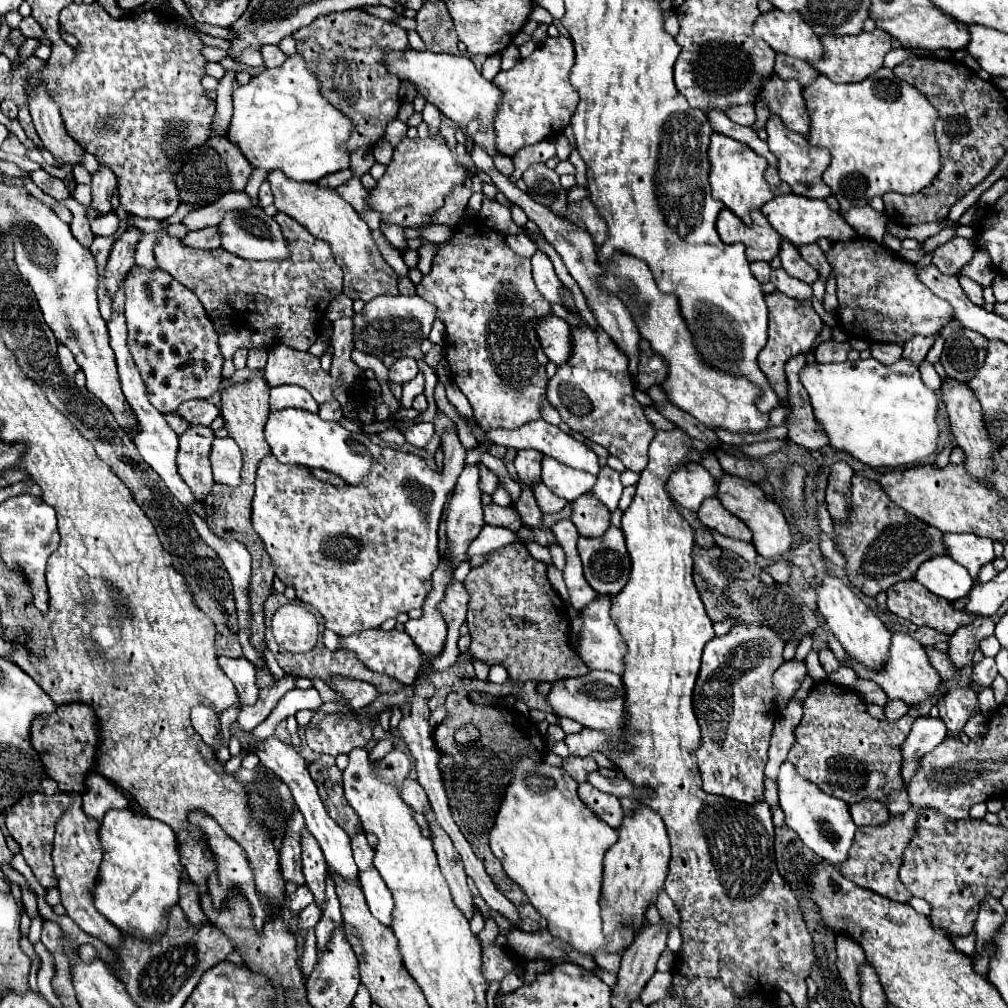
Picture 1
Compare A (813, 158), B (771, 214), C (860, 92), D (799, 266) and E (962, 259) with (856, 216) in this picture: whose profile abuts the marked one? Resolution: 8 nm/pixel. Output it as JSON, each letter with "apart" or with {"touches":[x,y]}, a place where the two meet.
{"A":"apart","B":{"touches":[849,225]},"C":{"touches":[853,207]},"D":"apart","E":"apart"}

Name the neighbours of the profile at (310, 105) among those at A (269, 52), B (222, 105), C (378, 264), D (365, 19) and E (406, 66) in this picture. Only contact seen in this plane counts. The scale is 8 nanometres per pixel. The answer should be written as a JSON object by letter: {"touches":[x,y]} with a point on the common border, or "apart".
{"A":{"touches":[279,65]},"B":{"touches":[232,109]},"C":{"touches":[292,178]},"D":{"touches":[328,100]},"E":"apart"}

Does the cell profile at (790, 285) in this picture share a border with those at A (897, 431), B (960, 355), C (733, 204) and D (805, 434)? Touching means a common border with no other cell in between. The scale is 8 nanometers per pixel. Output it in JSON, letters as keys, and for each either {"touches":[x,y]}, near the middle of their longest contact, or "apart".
{"A":"apart","B":"apart","C":"apart","D":"apart"}

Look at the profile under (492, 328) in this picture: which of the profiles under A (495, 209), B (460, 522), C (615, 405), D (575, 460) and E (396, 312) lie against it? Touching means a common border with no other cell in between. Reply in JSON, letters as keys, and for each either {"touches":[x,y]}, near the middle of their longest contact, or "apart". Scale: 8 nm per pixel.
{"A":{"touches":[492,227]},"B":"apart","C":{"touches":[546,389]},"D":{"touches":[515,427]},"E":{"touches":[430,301]}}

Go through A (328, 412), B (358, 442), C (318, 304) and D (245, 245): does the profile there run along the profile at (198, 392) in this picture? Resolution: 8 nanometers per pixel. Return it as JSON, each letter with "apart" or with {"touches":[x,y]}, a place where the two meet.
{"A":"apart","B":"apart","C":{"touches":[187,288]},"D":"apart"}

